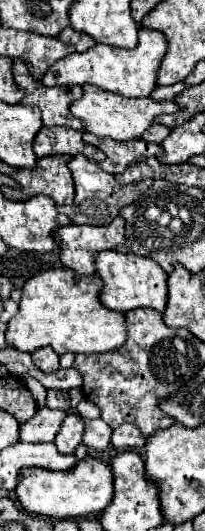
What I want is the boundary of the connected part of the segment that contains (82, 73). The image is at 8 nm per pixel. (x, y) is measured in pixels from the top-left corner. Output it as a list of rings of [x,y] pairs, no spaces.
[[[139,30],[139,44],[133,50],[121,50],[105,44],[95,44],[85,52],[73,52],[63,60],[55,62],[41,78],[43,86],[73,86],[73,84],[95,84],[103,90],[127,96],[127,98],[143,98],[149,96],[151,90],[157,86],[157,70],[167,52],[167,40],[157,30]]]

